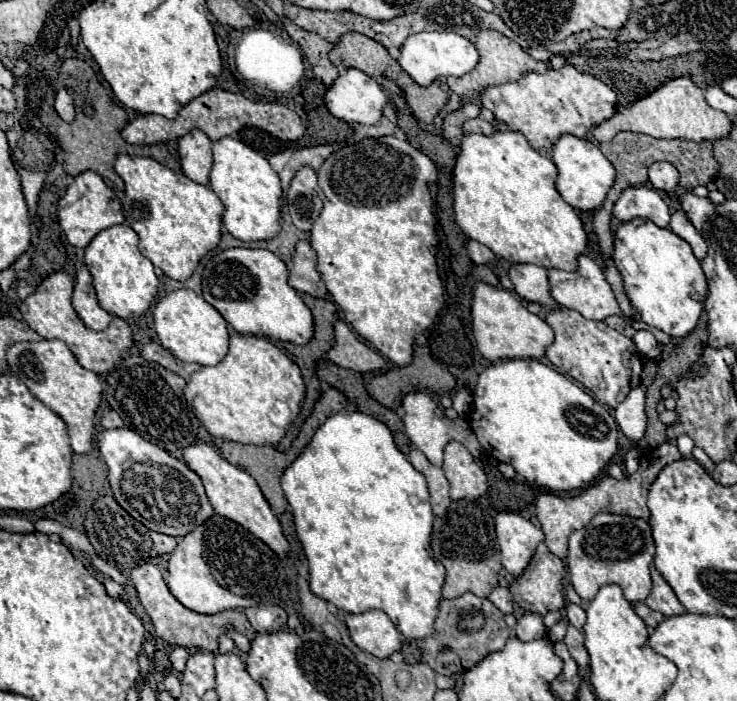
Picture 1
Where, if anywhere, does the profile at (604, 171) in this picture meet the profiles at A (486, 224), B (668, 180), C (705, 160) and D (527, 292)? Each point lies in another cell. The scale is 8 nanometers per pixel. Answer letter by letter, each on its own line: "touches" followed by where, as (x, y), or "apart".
A: touches (558, 190)
B: apart
C: touches (615, 175)
D: apart

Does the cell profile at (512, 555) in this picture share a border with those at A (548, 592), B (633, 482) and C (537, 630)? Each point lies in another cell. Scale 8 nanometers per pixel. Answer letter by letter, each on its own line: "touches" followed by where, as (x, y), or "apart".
A: touches (528, 562)
B: touches (544, 533)
C: apart

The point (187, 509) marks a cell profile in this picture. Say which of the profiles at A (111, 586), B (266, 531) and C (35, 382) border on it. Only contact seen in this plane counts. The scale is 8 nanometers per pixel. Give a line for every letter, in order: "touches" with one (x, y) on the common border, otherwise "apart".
A: apart
B: touches (201, 482)
C: touches (94, 437)

